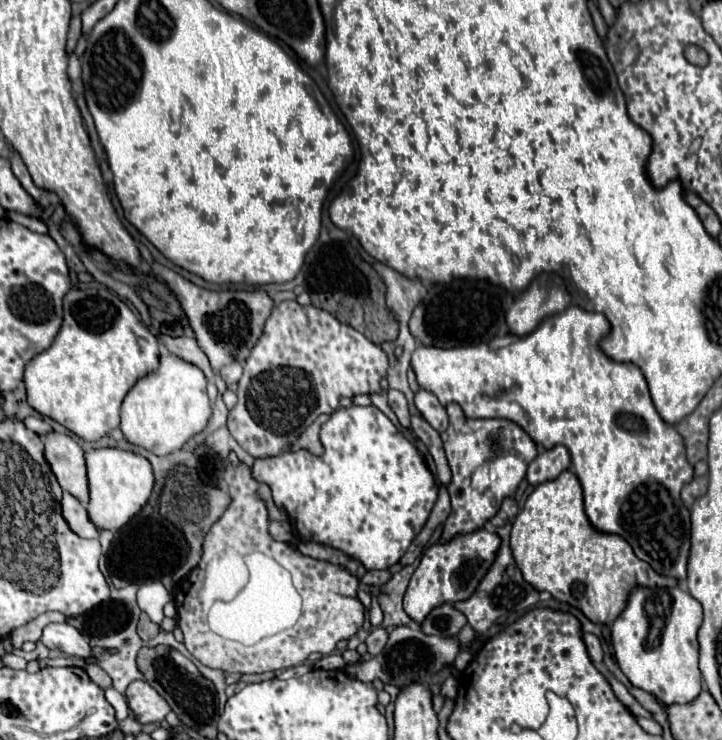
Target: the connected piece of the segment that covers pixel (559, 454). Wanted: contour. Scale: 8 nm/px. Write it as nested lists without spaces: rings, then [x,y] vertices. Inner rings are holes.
[[[555,446],[555,448],[539,454],[529,464],[527,480],[533,486],[539,486],[539,484],[549,482],[549,480],[555,480],[561,472],[565,472],[569,468],[569,464],[571,464],[571,458],[569,458],[567,448],[565,446]]]

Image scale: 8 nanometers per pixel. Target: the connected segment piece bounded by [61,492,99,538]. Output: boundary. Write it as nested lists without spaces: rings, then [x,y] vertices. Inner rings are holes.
[[[63,492],[61,514],[65,516],[65,522],[77,536],[81,536],[81,538],[97,538],[99,536],[99,530],[89,522],[83,504],[77,498],[73,498],[69,492]]]

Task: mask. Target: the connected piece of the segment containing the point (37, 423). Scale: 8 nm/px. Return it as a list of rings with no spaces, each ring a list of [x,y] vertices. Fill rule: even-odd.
[[[29,416],[29,418],[23,420],[23,424],[27,424],[27,428],[33,430],[33,432],[37,432],[37,434],[47,434],[51,430],[51,426],[45,420],[41,420],[41,418],[31,418]]]

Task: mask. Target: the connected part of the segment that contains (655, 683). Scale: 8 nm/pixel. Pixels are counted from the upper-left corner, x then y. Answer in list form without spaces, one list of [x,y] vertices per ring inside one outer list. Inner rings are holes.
[[[681,586],[673,588],[635,588],[629,596],[627,608],[611,626],[611,644],[615,650],[615,660],[621,672],[629,678],[635,688],[641,688],[653,694],[661,704],[691,704],[703,690],[701,674],[699,674],[699,648],[697,648],[697,632],[701,626],[701,604],[689,596],[689,592]]]

